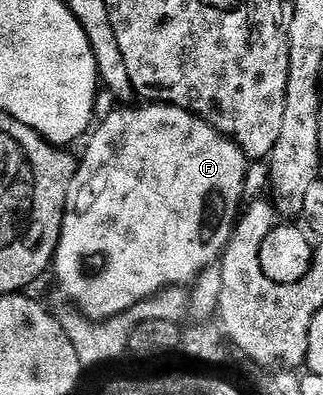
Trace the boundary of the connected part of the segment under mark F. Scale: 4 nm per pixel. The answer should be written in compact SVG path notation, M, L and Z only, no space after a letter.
M141 103L138 109L117 109L114 113L109 113L105 118L92 130L91 136L88 138L89 146L85 149L85 154L80 154L79 164L77 166L77 174L73 176L73 188L71 190L71 200L68 209L65 210L65 222L61 228L61 238L57 244L57 253L53 257L53 264L51 266L51 273L57 276L57 285L61 288L61 293L65 297L70 297L73 300L72 308L76 310L77 313L84 317L89 318L90 321L95 322L106 322L112 318L120 318L123 313L127 312L128 309L136 310L142 302L146 302L149 298L156 296L158 293L164 291L167 288L173 286L188 286L190 283L196 282L197 278L201 276L202 273L206 272L210 267L216 266L220 262L225 248L229 246L229 240L233 237L233 231L237 227L237 222L239 220L239 214L243 209L243 202L246 200L245 197L245 172L251 168L250 162L245 156L245 152L241 150L240 147L236 145L230 137L224 137L224 135L217 130L215 127L211 127L208 121L204 121L203 118L197 117L191 111L186 109L180 109L174 105L163 105L160 103Z

